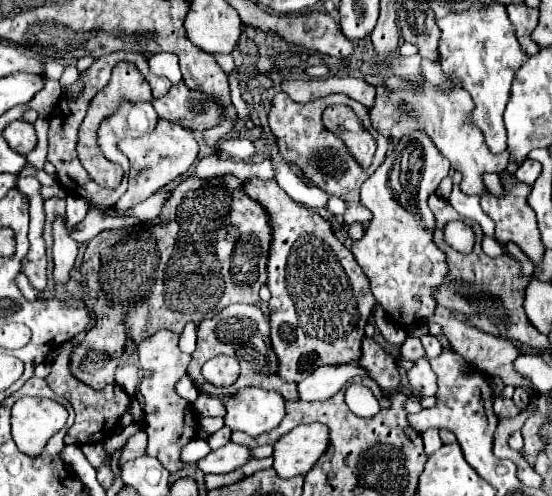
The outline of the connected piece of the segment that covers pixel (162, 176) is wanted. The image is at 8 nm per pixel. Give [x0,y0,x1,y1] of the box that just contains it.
[116,119,198,211]

